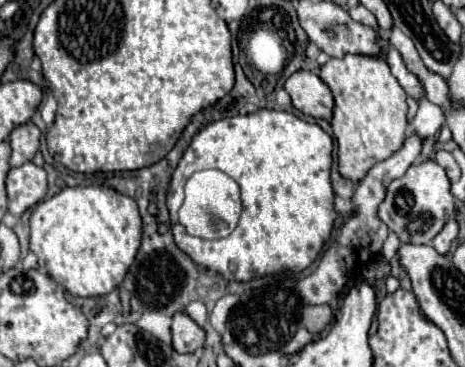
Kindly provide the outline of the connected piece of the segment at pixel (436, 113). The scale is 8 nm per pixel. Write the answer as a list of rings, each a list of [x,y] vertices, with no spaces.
[[[421,99],[419,101],[419,111],[411,121],[411,129],[421,137],[431,137],[435,135],[441,127],[445,125],[445,115],[439,105],[431,105],[431,101]]]

